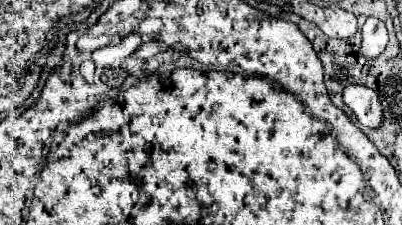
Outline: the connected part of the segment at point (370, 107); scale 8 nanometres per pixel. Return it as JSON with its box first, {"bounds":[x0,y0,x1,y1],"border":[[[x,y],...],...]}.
{"bounds":[342,85,382,127],"border":[[[346,85],[342,93],[344,103],[366,127],[378,127],[382,121],[382,107],[374,89],[364,85]]]}

